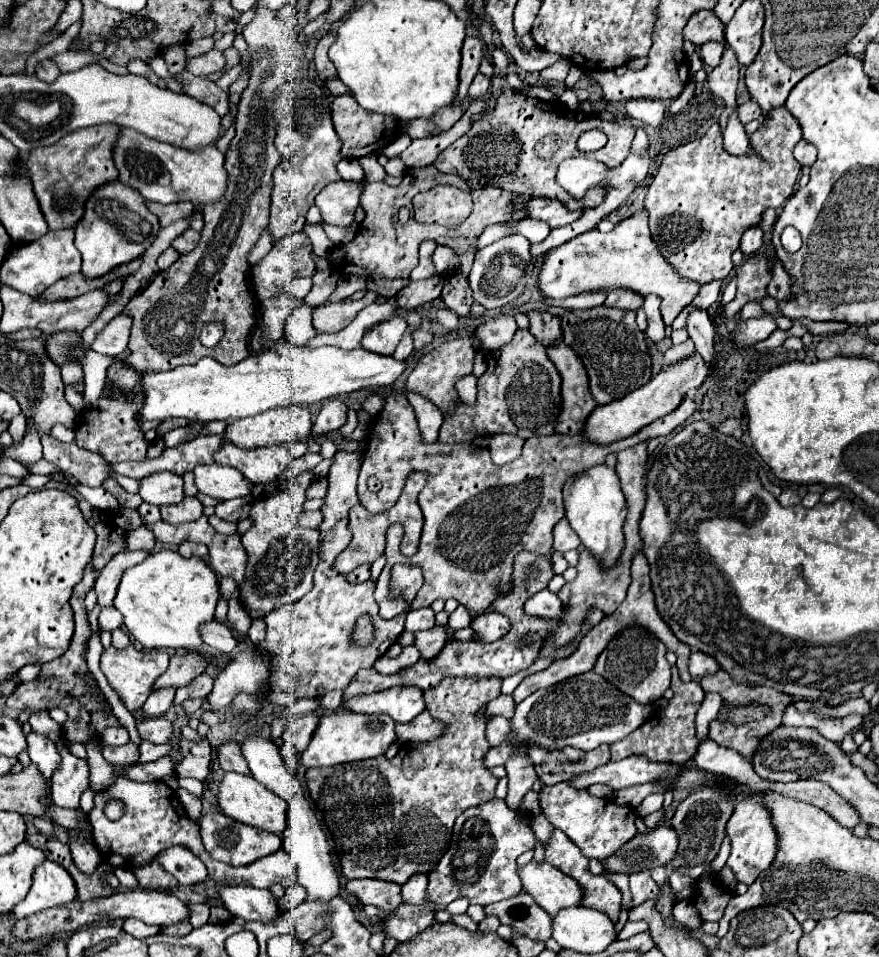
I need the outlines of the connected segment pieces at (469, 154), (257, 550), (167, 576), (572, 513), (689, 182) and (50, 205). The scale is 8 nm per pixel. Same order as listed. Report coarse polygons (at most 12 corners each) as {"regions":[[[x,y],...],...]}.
{"regions":[[[507,88],[495,108],[437,156],[473,190],[505,188],[577,202],[555,180],[591,128],[585,154],[609,168],[631,152],[633,126]],[[311,472],[257,500],[241,596],[257,616],[313,588]],[[161,550],[113,606],[143,648],[201,652],[217,574]],[[605,464],[565,484],[565,516],[601,570],[623,552],[625,494]],[[781,106],[751,144],[719,126],[673,148],[647,188],[661,254],[699,284],[793,194],[801,128]],[[117,124],[79,128],[31,150],[27,166],[51,230],[73,228],[117,180]]]}

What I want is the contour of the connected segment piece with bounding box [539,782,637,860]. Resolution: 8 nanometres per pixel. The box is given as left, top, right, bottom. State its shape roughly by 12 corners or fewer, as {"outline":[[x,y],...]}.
{"outline":[[567,782],[541,808],[587,858],[605,860],[637,834],[635,810]]}

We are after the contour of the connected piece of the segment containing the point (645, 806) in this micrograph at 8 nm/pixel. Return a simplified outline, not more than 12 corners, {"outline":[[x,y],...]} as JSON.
{"outline":[[651,794],[637,807],[644,818],[662,808],[664,795]]}

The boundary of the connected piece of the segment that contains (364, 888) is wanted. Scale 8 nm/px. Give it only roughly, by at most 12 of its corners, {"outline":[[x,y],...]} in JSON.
{"outline":[[349,880],[345,890],[363,904],[395,910],[401,886],[381,880]]}

